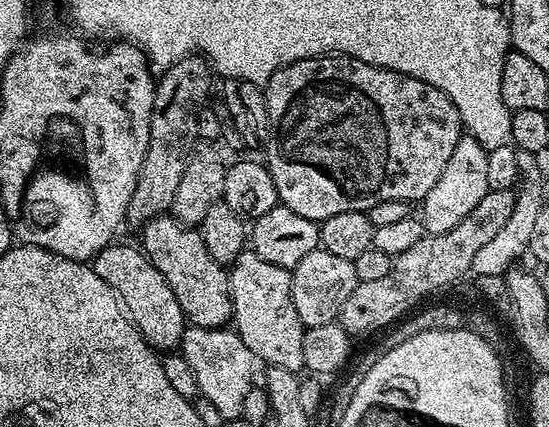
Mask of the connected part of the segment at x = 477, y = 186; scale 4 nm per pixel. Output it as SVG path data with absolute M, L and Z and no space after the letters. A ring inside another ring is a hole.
M462 134L461 140L455 145L455 153L451 153L447 161L447 169L435 181L435 189L427 193L427 197L420 204L420 218L423 220L426 232L430 235L447 233L447 229L455 229L475 205L488 193L487 185L487 152L483 145L473 135Z

